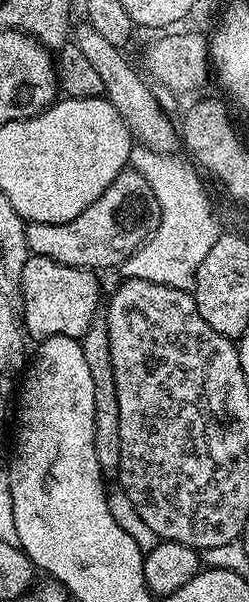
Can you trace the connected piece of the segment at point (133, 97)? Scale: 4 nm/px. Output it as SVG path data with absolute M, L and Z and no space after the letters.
M81 20L78 26L76 23L72 27L71 40L77 45L79 52L83 52L83 57L98 70L99 77L103 79L104 97L109 99L115 112L119 112L119 116L123 116L134 139L140 145L151 148L155 152L174 153L175 147L173 145L178 145L179 142L174 119L172 122L165 115L164 108L157 103L157 98L153 95L152 88L154 89L154 87L144 77L141 79L137 75L132 64L121 55L124 53L118 47L107 44L107 39L99 32L95 32L95 28L91 28L91 24L87 20Z

